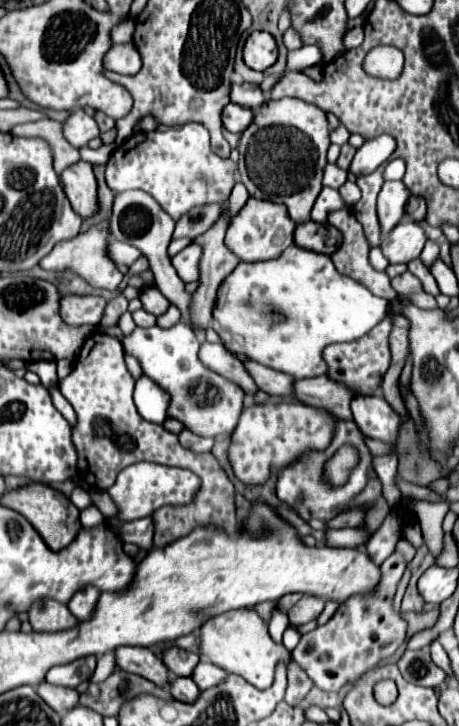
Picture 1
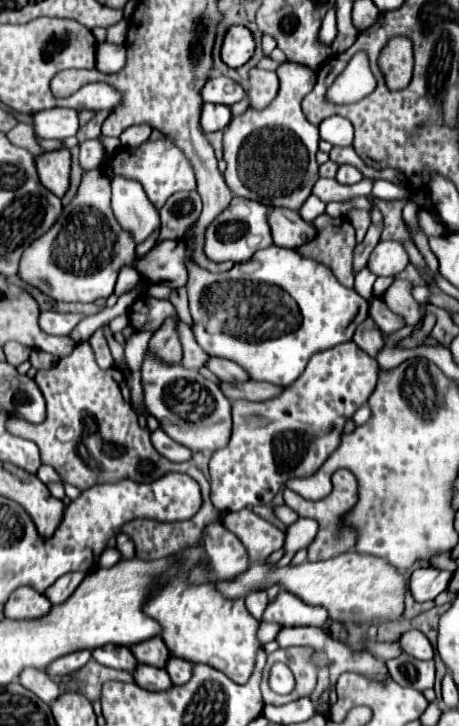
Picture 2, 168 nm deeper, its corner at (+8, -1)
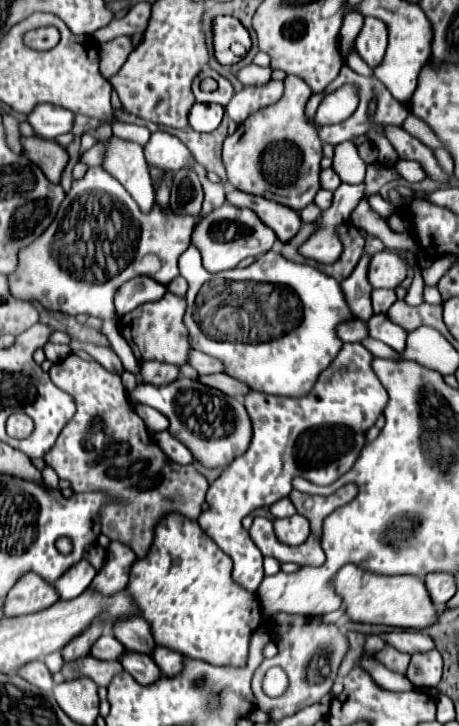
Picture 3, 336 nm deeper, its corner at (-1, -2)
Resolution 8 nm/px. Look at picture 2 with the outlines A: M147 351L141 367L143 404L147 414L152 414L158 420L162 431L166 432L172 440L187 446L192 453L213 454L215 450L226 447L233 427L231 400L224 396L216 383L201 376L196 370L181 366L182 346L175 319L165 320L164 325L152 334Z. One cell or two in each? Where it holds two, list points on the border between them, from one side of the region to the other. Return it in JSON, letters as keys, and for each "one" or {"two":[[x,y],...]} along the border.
{"A":{"two":[[148,352],[164,362],[180,363]]}}

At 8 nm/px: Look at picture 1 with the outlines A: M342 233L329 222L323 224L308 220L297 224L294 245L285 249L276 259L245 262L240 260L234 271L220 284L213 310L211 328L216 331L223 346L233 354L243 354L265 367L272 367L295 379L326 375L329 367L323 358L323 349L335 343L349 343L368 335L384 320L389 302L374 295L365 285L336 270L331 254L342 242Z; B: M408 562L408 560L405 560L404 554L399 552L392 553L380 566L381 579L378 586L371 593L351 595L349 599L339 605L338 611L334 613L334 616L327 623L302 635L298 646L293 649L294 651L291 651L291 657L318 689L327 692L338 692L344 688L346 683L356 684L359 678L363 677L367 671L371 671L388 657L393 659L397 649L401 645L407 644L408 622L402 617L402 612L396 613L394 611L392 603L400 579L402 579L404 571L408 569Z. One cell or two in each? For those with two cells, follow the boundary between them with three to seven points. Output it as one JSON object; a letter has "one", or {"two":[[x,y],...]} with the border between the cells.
{"A":{"two":[[294,244],[312,250],[330,256]]},"B":"one"}

